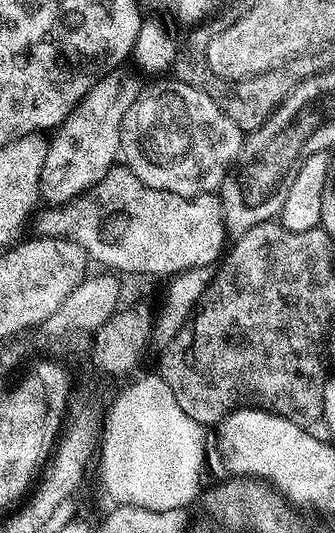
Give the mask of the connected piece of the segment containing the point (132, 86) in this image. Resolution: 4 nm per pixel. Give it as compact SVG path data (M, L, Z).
M119 67L108 72L74 106L74 110L60 123L60 127L51 133L46 150L46 166L42 166L40 179L40 199L52 206L69 204L75 196L81 196L86 190L93 188L104 173L117 163L120 156L120 127L122 118L126 118L126 110L134 106L142 87L139 75L124 76L125 69Z

